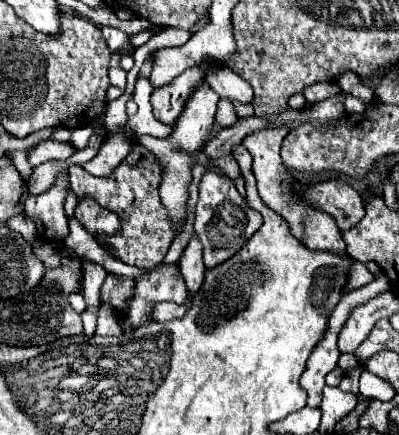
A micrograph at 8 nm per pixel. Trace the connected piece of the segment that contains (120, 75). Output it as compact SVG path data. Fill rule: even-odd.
M113 55L111 57L111 67L109 67L109 77L111 77L111 85L119 87L119 89L125 89L125 81L127 81L127 75L125 71L119 67L119 55Z

